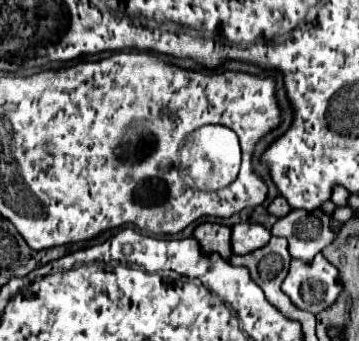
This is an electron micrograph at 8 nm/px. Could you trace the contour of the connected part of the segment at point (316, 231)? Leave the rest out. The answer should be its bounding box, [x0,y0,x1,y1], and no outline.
[272,210,334,262]

